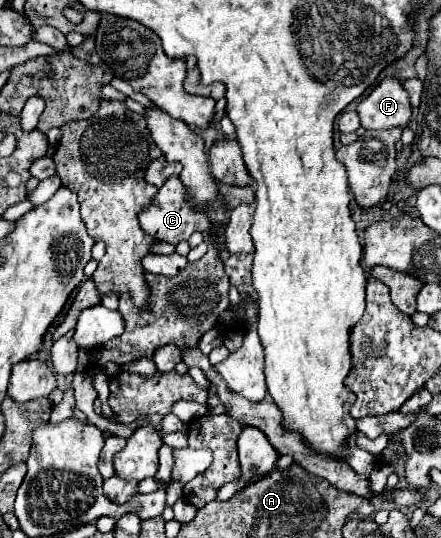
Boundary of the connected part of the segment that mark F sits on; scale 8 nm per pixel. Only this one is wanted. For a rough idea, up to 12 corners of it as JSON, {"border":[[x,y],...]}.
{"border":[[385,77],[361,103],[365,129],[407,127],[409,95]]}

